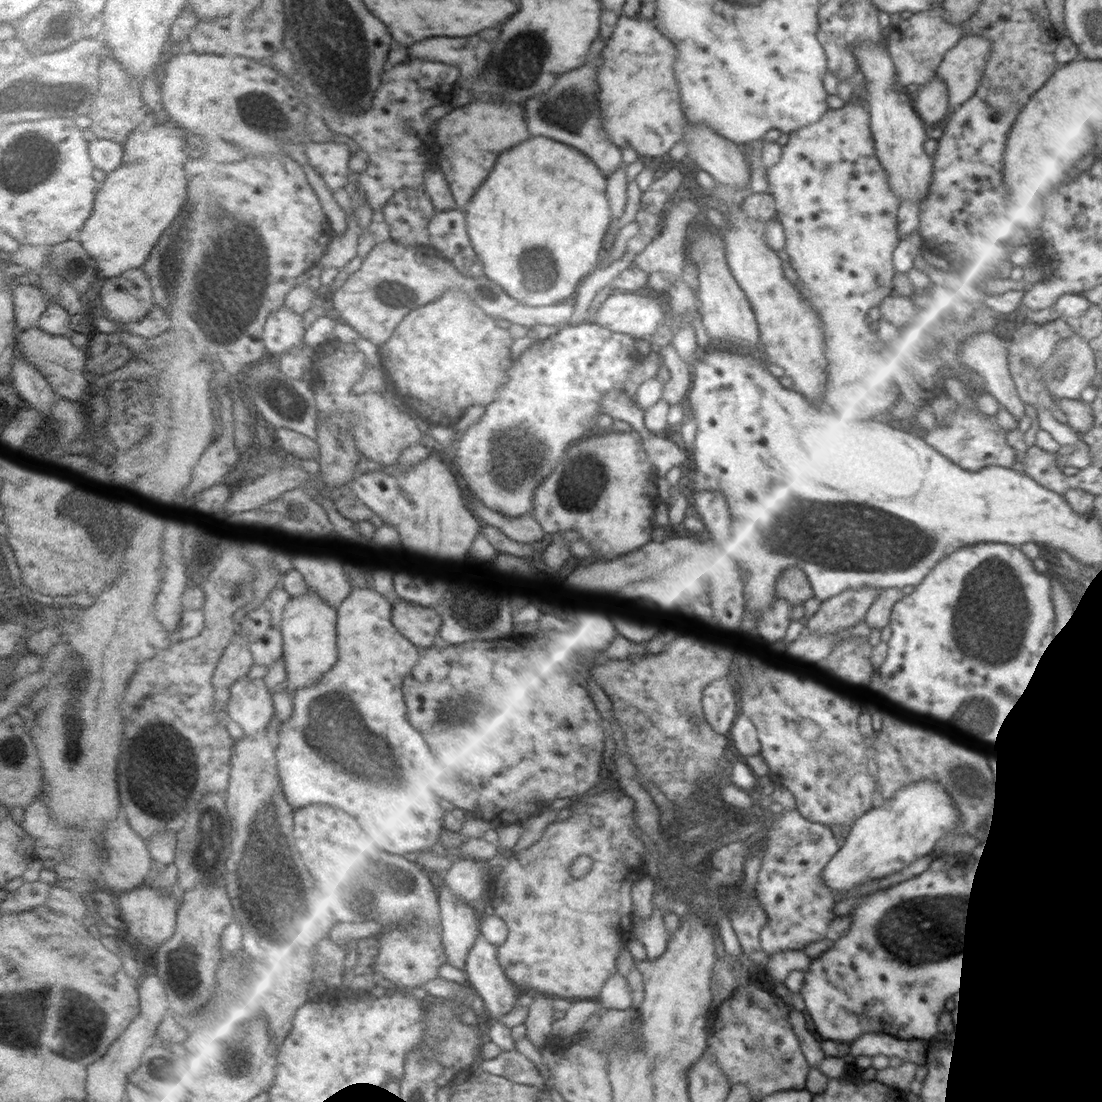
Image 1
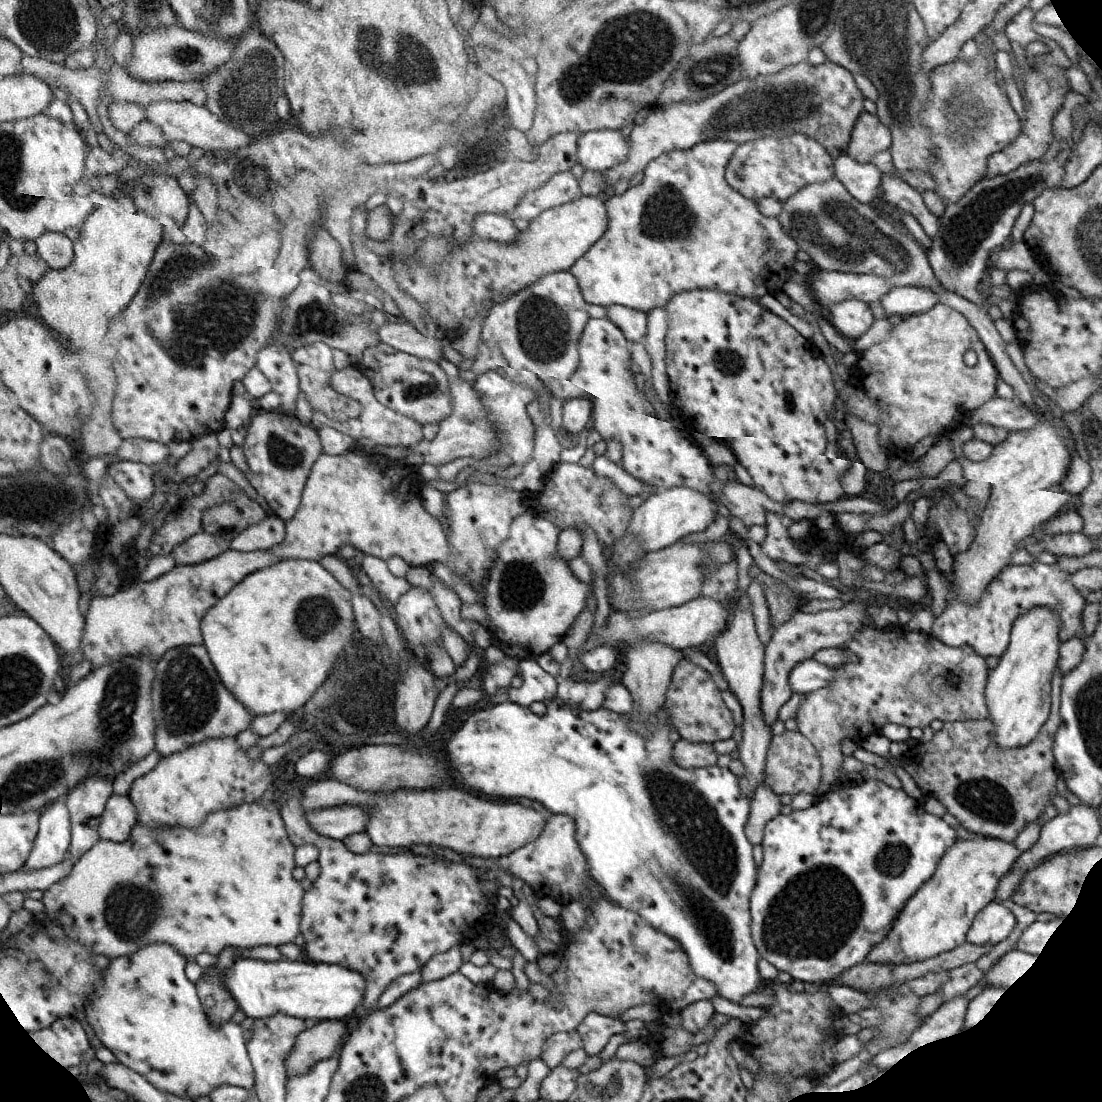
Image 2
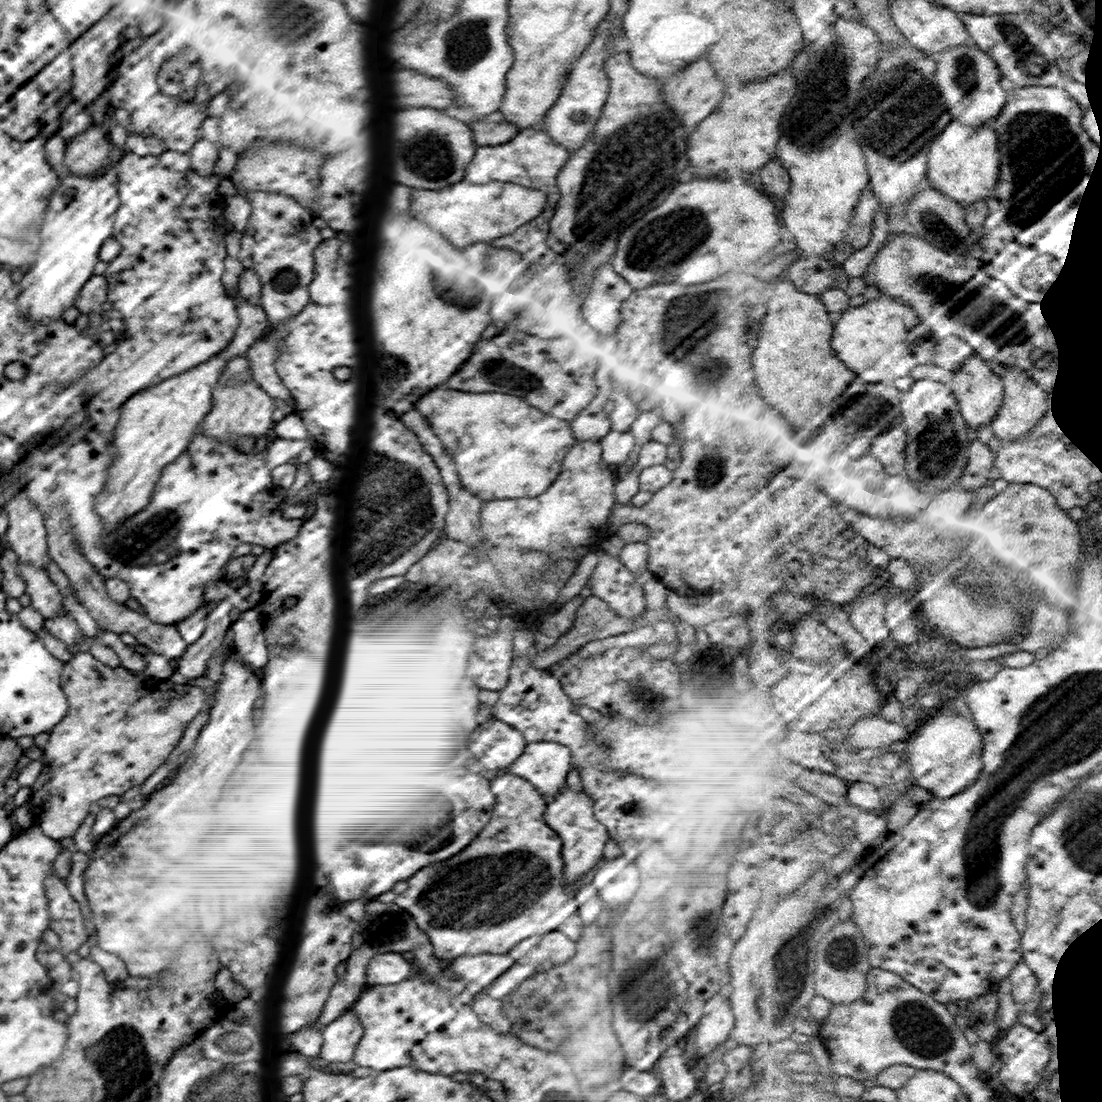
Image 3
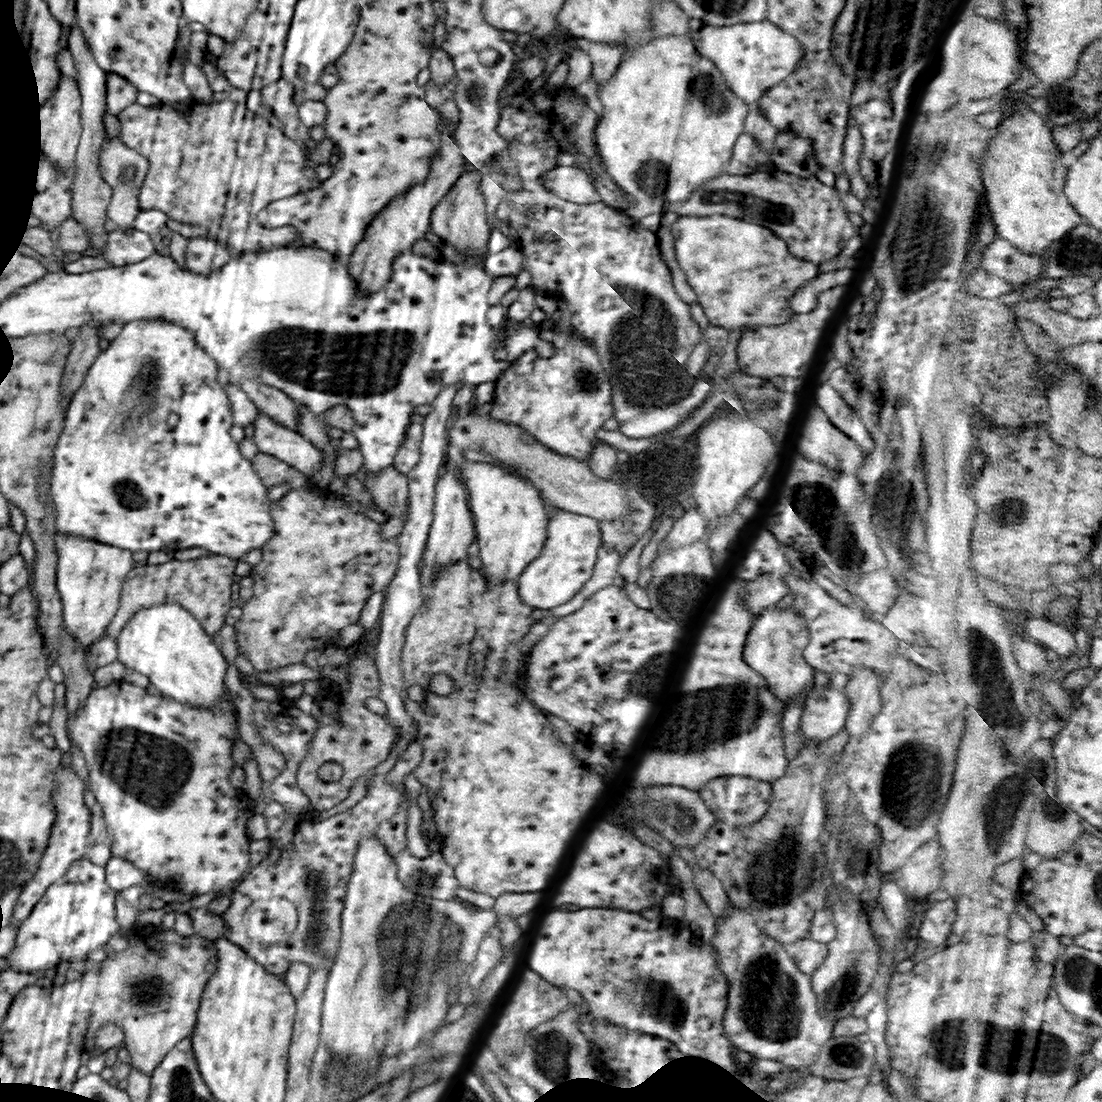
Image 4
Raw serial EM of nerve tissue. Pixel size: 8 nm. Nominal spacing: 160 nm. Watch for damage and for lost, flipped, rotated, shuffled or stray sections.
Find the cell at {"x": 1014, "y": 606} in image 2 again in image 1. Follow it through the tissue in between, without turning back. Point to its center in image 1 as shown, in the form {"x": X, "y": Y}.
{"x": 798, "y": 908}

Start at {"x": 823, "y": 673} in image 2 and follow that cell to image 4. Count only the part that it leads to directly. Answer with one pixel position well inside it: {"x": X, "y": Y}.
{"x": 294, "y": 318}

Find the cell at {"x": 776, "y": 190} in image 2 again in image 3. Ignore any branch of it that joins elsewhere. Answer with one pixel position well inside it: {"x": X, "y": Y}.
{"x": 552, "y": 947}

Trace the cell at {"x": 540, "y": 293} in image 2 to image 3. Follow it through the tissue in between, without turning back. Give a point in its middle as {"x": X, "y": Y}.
{"x": 493, "y": 655}

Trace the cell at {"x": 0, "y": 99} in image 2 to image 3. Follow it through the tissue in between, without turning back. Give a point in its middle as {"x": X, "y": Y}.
{"x": 981, "y": 392}

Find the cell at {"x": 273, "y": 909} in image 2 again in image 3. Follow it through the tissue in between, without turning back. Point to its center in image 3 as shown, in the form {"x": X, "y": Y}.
{"x": 291, "y": 70}

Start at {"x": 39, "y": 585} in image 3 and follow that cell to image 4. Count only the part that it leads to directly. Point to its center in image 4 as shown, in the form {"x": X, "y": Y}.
{"x": 290, "y": 446}

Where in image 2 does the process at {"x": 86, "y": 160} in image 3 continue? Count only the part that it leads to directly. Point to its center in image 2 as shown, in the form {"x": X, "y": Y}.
{"x": 320, "y": 1041}

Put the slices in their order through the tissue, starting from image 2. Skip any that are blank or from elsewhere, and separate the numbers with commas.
2, 1, 4, 3

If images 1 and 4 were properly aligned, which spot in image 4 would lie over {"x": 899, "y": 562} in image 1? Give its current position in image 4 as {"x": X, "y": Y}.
{"x": 240, "y": 370}

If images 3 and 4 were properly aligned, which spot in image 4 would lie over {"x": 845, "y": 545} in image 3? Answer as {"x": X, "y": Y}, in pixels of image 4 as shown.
{"x": 1041, "y": 378}

